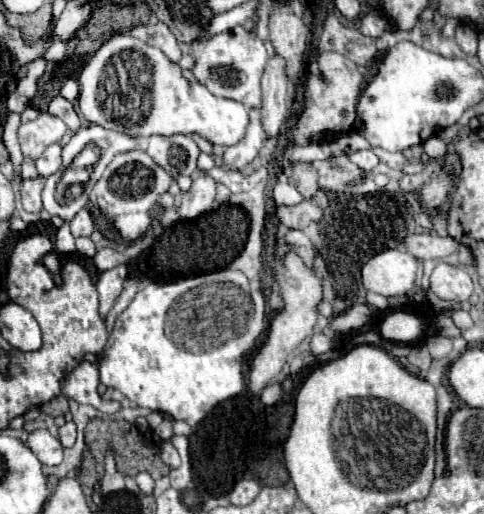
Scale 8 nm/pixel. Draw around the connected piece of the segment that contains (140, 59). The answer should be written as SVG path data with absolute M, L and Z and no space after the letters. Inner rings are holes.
M130 32L114 34L92 56L78 78L80 112L94 124L138 138L196 132L212 144L238 144L246 134L246 124L250 124L248 108L236 100L216 98L206 86L188 82L180 72L180 66L172 64L158 48L142 44ZM142 72L150 72L152 78L146 90L142 90Z

